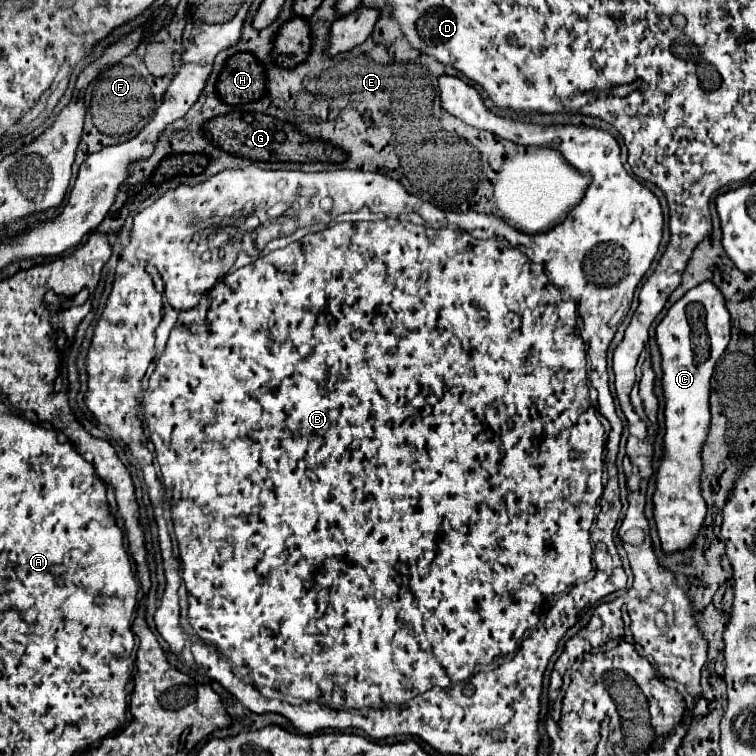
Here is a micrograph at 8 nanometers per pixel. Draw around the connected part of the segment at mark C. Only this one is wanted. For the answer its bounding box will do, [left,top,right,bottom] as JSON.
[653,282,731,554]

